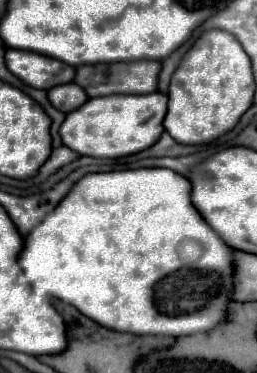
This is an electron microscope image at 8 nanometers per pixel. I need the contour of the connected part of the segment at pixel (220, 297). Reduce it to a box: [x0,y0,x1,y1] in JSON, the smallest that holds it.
[17,168,235,338]

